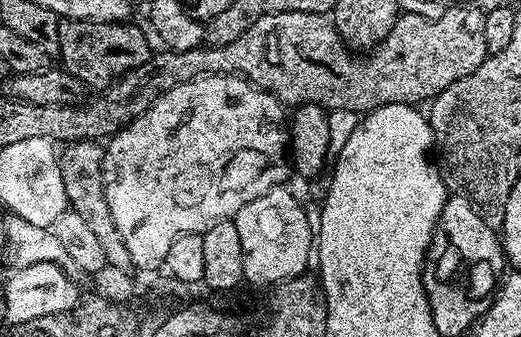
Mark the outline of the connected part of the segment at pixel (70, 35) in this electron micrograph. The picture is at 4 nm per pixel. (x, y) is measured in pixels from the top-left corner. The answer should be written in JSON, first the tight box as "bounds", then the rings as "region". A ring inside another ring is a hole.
{"bounds":[59,20,153,90],"region":[[[66,20],[60,22],[59,63],[65,72],[78,78],[92,90],[103,90],[120,79],[125,72],[142,66],[152,55],[153,45],[148,45],[149,33],[133,22],[103,24],[93,20]],[[92,87],[92,88],[91,88]]]}

